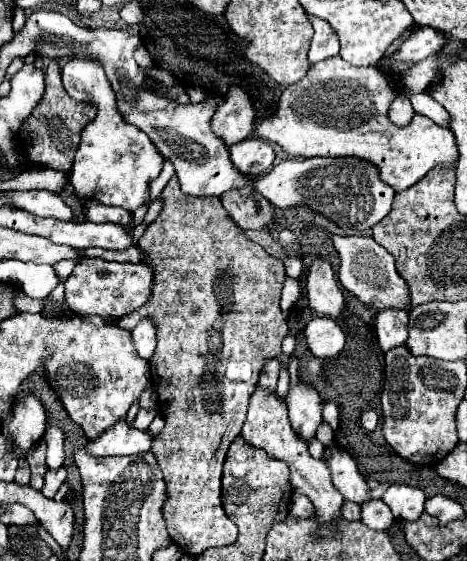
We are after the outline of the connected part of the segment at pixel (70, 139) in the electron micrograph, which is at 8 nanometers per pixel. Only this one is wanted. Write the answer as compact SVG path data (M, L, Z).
M50 62L50 70L46 70L44 98L34 108L32 116L24 122L24 126L20 130L20 140L22 140L32 162L54 168L54 170L68 172L72 168L72 160L74 160L74 154L76 154L78 144L80 144L80 132L94 118L96 118L96 106L72 100L62 86L58 64Z

